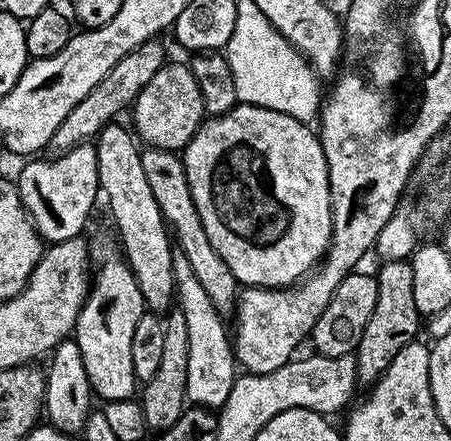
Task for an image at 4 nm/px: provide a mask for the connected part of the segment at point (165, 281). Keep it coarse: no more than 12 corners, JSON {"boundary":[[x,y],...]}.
{"boundary":[[128,126],[95,136],[99,191],[146,308],[175,303],[175,243]]}

